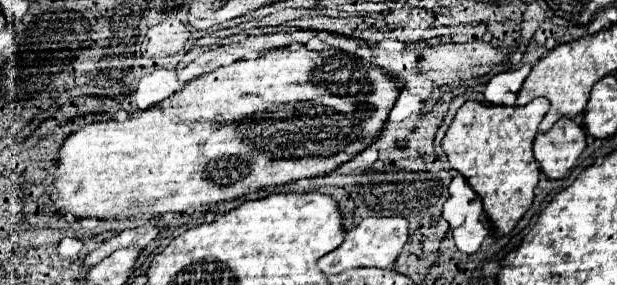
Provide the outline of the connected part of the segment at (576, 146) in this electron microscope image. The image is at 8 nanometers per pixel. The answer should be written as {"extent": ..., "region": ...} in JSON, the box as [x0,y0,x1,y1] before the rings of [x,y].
{"extent":[533,118,587,180],"region":[[[561,118],[549,132],[539,134],[535,138],[533,154],[535,154],[535,160],[539,162],[539,170],[547,178],[561,180],[567,174],[567,170],[577,162],[577,158],[581,156],[581,152],[585,150],[585,146],[587,146],[587,136],[585,136],[581,124],[577,124],[575,120],[569,120],[569,118]]]}

